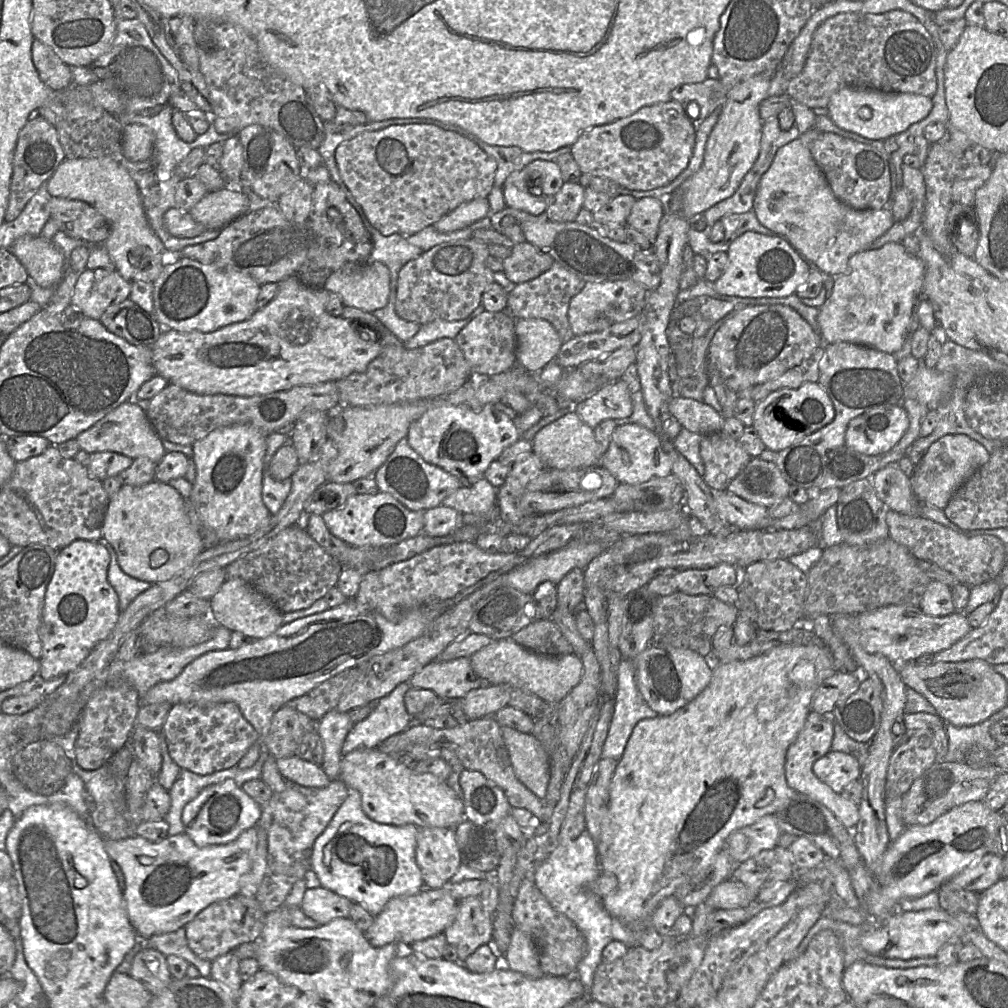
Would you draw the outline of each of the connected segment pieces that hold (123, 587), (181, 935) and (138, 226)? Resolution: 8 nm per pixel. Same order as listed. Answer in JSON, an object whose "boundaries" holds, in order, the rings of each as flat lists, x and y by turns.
{"boundaries":[[[103,538,100,539,100,542,110,554,108,582,118,596,119,609,122,612,137,596,148,590,151,583,138,580,124,573,118,564,113,547]],[[185,926,176,931,158,934,145,940,145,947,158,950,166,957,176,955,194,965,201,977,210,977,211,962,197,956,188,946]],[[109,157,65,159,47,180,47,190,51,197,84,201,104,216,109,225,109,236,103,245,112,258,115,269,129,282,143,281,153,283,160,275,165,247,149,225,144,212,142,199,136,182,127,170]]]}

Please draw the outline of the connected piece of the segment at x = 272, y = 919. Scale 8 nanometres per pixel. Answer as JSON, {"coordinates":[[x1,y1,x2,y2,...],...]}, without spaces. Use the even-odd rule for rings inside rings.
{"coordinates":[[282,905,267,914,259,940,265,943,272,943,289,926,300,929,314,929,319,927,319,924,307,917,299,907,286,907]]}

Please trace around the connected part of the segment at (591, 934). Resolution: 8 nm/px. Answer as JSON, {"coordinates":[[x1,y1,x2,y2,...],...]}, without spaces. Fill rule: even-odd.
{"coordinates":[[587,829,575,839,561,842,534,871,534,881,542,895,556,911,570,919,585,938,587,951,575,973,587,989,592,986,594,973,602,961,604,947,613,939,612,917,596,894,596,881,599,874,597,848]]}

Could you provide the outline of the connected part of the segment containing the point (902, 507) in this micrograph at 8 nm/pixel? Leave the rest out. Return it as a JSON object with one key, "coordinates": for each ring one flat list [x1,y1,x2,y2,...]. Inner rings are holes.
{"coordinates":[[898,463,889,464,867,479,871,480,878,498,889,510,907,516,919,515,922,503,913,493,910,478,898,468]]}

